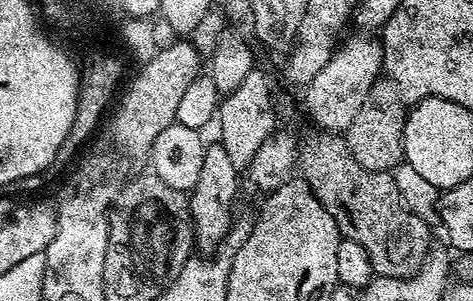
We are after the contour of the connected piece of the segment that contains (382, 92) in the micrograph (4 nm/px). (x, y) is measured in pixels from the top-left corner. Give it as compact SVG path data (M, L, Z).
M380 78L373 82L369 90L369 98L357 110L353 122L349 122L345 139L353 158L365 166L365 170L374 172L391 172L403 159L403 131L407 121L408 105L403 103L397 86L391 80Z

